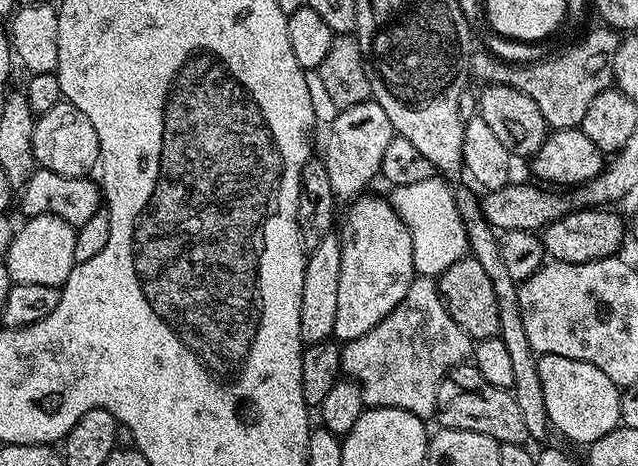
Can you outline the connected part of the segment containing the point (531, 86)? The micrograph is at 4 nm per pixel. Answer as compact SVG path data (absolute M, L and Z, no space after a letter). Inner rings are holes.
M597 26L583 40L575 42L571 48L563 50L559 56L547 55L545 59L531 64L507 63L498 76L500 60L486 50L475 51L470 57L470 70L473 79L482 80L483 85L503 84L528 94L536 106L540 106L540 114L544 114L547 125L551 129L577 128L582 123L592 98L606 88L611 87L614 71L611 62L616 54L620 36L609 26Z

